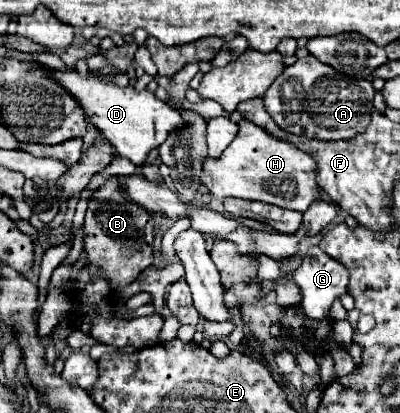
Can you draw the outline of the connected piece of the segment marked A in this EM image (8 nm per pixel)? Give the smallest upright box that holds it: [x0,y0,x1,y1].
[262,55,376,141]

